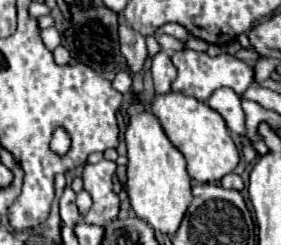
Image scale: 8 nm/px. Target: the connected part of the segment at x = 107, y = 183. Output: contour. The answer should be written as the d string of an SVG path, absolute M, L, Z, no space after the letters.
M99 161L95 165L85 165L83 181L85 191L93 197L93 207L85 215L85 223L103 227L105 223L113 221L119 213L119 195L113 189L117 163L113 161Z

